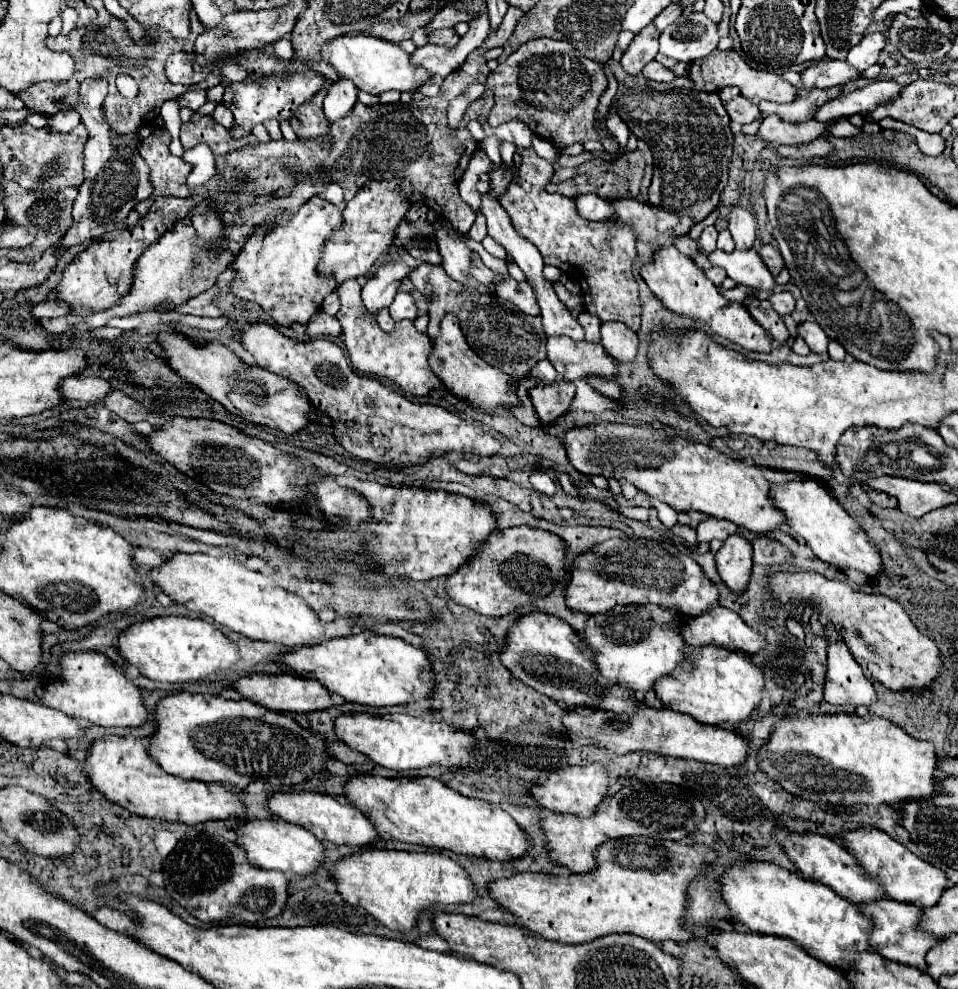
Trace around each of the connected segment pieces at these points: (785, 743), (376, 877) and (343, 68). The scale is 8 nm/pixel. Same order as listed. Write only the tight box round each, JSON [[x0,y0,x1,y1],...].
[[758,714,938,806],[334,850,478,934],[326,36,428,94]]

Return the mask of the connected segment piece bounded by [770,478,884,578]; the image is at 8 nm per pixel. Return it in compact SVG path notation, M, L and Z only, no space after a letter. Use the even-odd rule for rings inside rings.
M800 478L786 484L772 484L770 494L774 506L786 514L786 524L812 548L812 552L836 566L836 568L852 568L864 572L870 578L884 574L884 562L880 550L874 542L868 540L866 530L840 506L840 502L828 494L828 490L818 484L814 478Z

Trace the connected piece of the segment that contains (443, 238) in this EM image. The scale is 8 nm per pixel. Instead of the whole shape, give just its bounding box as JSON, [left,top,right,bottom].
[436,230,496,294]

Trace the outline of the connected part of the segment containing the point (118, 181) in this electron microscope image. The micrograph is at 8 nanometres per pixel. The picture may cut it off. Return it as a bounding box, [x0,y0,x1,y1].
[58,80,152,252]

